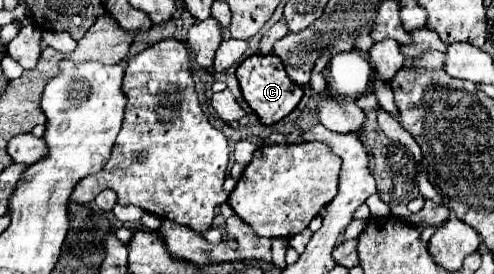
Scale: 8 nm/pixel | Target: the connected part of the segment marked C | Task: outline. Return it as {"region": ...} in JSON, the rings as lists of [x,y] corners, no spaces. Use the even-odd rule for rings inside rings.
{"region":[[[254,54],[254,56],[246,58],[238,66],[236,76],[238,76],[240,88],[242,88],[244,100],[248,102],[252,112],[260,118],[260,122],[266,124],[266,126],[270,126],[274,122],[280,122],[284,116],[288,116],[298,106],[298,102],[302,98],[302,88],[288,78],[282,62],[274,54],[268,54],[268,56]]]}

